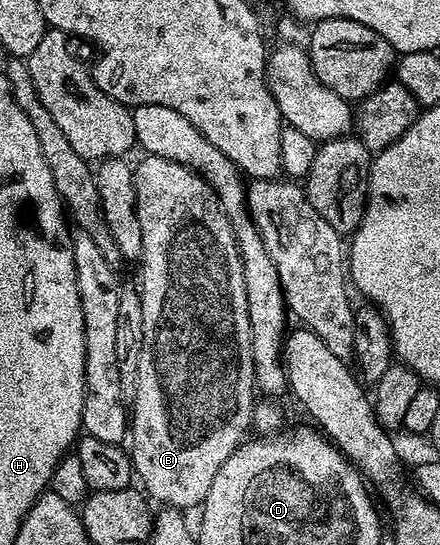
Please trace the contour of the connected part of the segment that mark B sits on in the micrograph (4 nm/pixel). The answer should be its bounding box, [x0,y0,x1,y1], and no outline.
[130,155,258,511]

